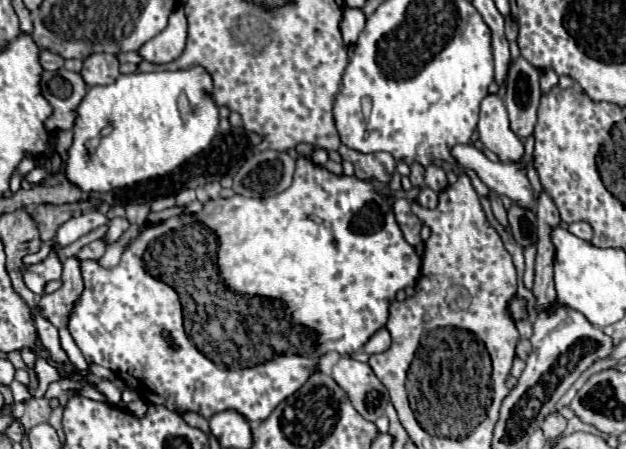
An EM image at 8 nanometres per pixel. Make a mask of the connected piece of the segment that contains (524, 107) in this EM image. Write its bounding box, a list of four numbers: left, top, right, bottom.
[505,57,541,139]

